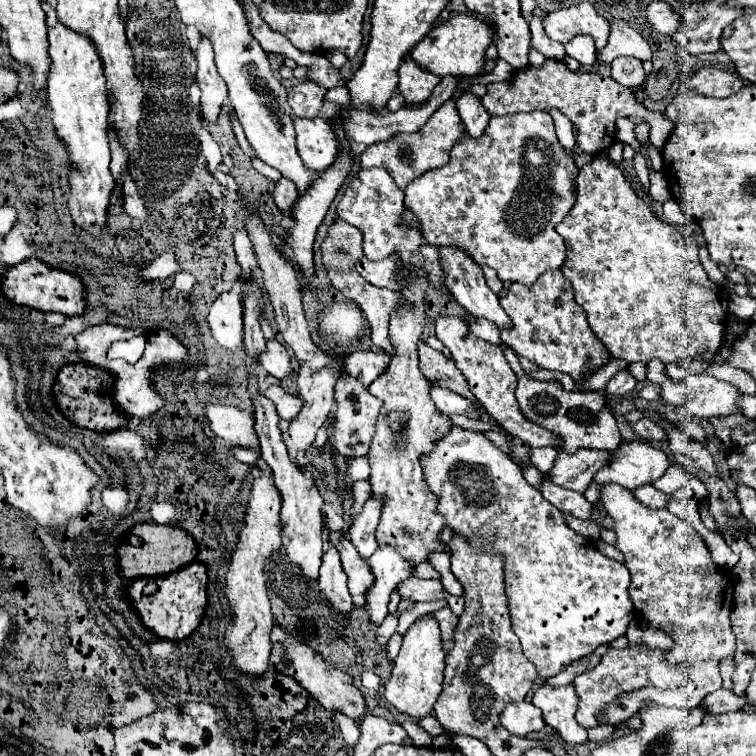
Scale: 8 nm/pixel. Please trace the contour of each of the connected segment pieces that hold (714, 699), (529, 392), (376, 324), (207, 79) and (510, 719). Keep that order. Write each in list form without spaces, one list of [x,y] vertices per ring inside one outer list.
[[[720,688],[720,690],[716,690],[704,698],[704,708],[708,708],[710,714],[740,710],[744,706],[748,706],[748,698],[744,696],[744,700],[740,700],[740,696],[736,696],[734,692],[730,692],[726,688]]]
[[[502,348],[504,356],[508,358],[510,366],[514,368],[518,376],[518,388],[516,388],[516,398],[520,404],[520,410],[524,416],[536,424],[542,424],[546,430],[552,430],[562,436],[564,440],[564,452],[576,452],[580,448],[590,448],[590,450],[616,450],[620,444],[620,432],[616,426],[616,418],[612,416],[606,396],[598,392],[588,392],[588,390],[574,390],[566,392],[560,382],[538,382],[526,378],[518,356],[510,348]]]
[[[336,218],[334,224],[328,228],[328,234],[322,242],[322,264],[328,272],[328,278],[330,278],[332,286],[338,288],[348,300],[356,302],[362,308],[364,316],[370,322],[372,344],[384,350],[384,348],[388,348],[388,308],[392,308],[392,300],[396,300],[396,292],[388,290],[388,288],[372,286],[364,278],[360,278],[356,268],[354,268],[354,256],[362,256],[360,232],[356,228],[352,228],[352,224],[348,224],[346,220]]]
[[[200,40],[200,46],[196,50],[196,60],[198,60],[198,70],[196,70],[196,82],[202,90],[200,96],[200,114],[206,124],[216,124],[218,114],[228,98],[228,86],[216,72],[214,56],[212,56],[212,44],[208,40]]]
[[[522,700],[504,708],[502,726],[514,736],[528,736],[530,732],[540,732],[544,728],[544,720],[534,704]]]

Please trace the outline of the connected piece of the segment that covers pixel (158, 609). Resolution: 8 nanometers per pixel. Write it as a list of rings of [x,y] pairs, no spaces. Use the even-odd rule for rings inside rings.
[[[190,562],[184,568],[166,574],[166,576],[150,576],[136,578],[126,584],[126,600],[138,612],[142,624],[154,632],[158,638],[166,638],[172,642],[184,640],[190,636],[202,616],[206,606],[206,566],[200,562]]]

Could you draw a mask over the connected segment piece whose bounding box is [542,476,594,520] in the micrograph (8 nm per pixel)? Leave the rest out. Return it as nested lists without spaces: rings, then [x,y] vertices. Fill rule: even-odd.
[[[544,476],[544,480],[542,480],[542,494],[550,504],[554,504],[562,512],[570,512],[572,516],[582,518],[582,520],[592,518],[590,514],[592,514],[594,506],[590,506],[588,500],[584,500],[584,494],[560,488],[560,486],[552,484],[548,480],[548,476]]]

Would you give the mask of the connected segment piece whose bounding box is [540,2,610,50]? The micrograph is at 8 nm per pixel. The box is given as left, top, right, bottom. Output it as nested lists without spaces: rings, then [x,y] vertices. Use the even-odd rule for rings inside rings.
[[[582,2],[576,4],[572,8],[566,10],[556,10],[550,12],[548,16],[540,18],[544,24],[544,32],[550,40],[556,42],[570,42],[572,36],[578,34],[590,34],[594,38],[596,48],[604,48],[608,42],[608,32],[610,32],[610,24],[608,20],[604,20],[590,2]]]

